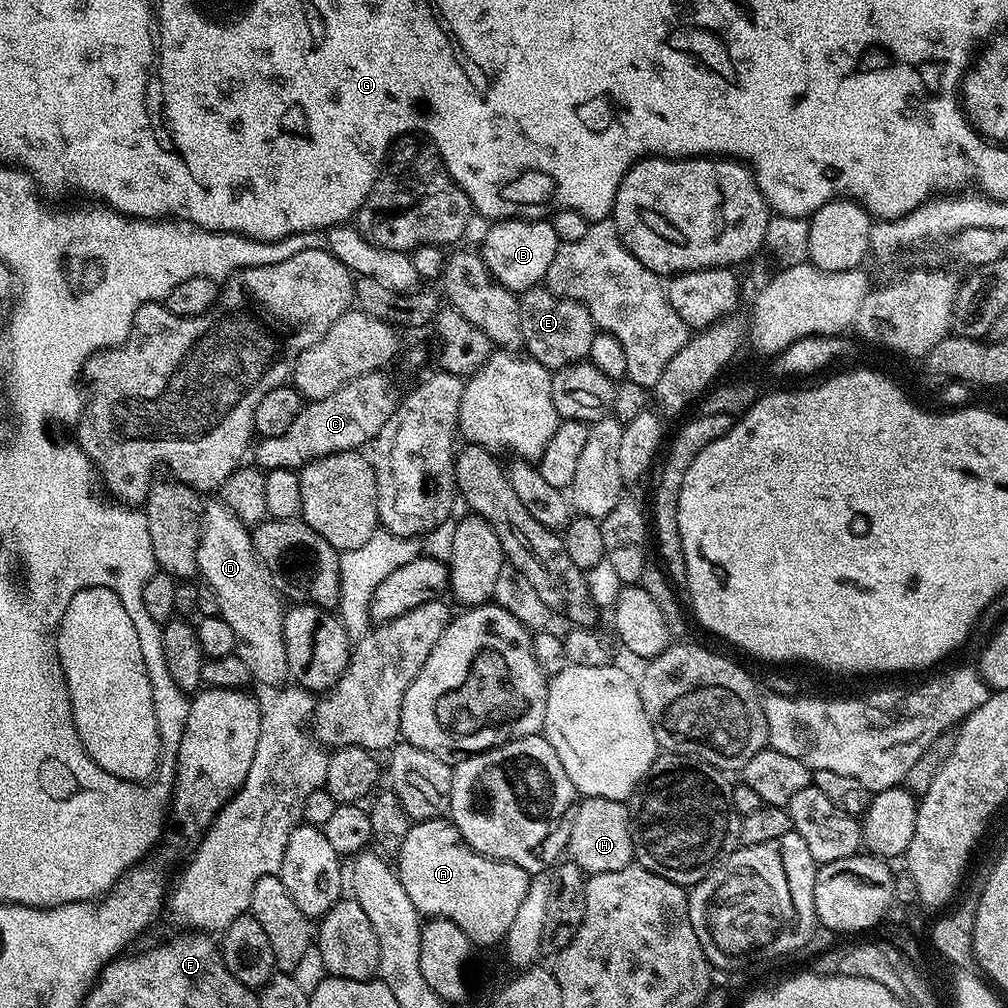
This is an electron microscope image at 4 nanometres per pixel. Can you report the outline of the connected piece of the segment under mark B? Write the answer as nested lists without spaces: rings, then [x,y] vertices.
[[[551,219],[497,220],[490,226],[490,234],[478,245],[478,251],[492,277],[511,292],[523,294],[537,287],[547,277],[550,262],[561,246],[562,237],[556,233]]]

